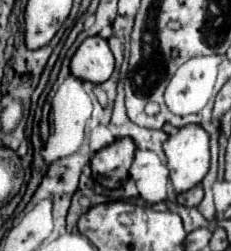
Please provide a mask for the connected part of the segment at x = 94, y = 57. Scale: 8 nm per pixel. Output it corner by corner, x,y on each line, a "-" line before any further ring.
91,36
83,40
77,52
71,58
71,74
75,78
101,84
113,72
113,54
107,46
107,40
101,36

